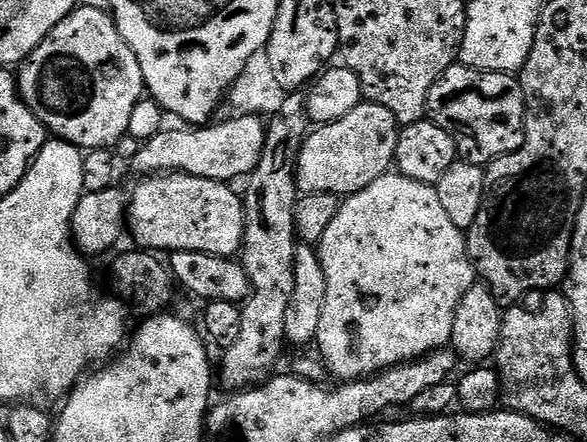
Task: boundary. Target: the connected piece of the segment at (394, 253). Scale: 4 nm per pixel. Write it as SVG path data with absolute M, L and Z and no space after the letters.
M387 172L380 176L380 180L372 180L368 188L349 195L339 205L332 224L328 224L328 232L324 232L322 241L317 243L316 249L322 260L324 268L324 280L326 281L326 295L322 301L322 315L320 316L320 328L316 339L317 353L321 361L326 363L326 369L334 374L342 382L353 382L379 374L402 362L412 362L430 354L434 350L441 350L450 346L452 336L452 320L456 316L458 301L468 292L468 288L475 285L476 271L474 263L470 260L470 254L466 251L466 234L448 217L448 212L440 205L440 196L434 186L423 182L416 182L411 178L405 178L397 172Z

